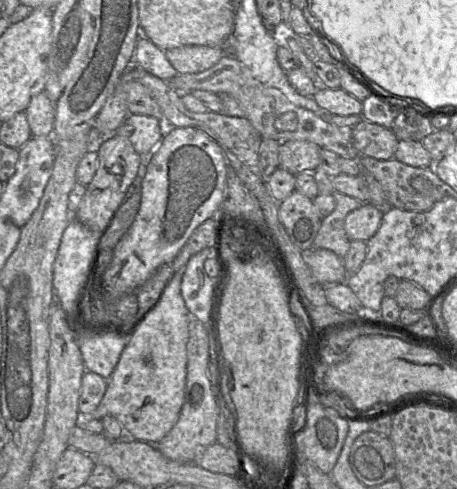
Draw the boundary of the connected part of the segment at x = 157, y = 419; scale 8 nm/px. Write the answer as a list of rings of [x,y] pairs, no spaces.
[[[184,268],[176,271],[164,289],[156,305],[131,329],[131,337],[120,360],[107,380],[105,395],[96,410],[90,414],[79,412],[76,426],[85,429],[85,424],[106,415],[114,416],[132,439],[150,444],[159,443],[176,424],[184,402],[187,377],[187,343],[189,339],[190,312],[181,295]]]

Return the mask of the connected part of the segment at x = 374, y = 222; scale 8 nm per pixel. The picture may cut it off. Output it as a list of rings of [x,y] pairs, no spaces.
[[[367,202],[351,211],[345,218],[345,231],[348,238],[351,241],[367,242],[378,231],[384,210]]]

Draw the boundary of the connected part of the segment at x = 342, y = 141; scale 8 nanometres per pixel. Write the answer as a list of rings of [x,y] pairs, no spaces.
[[[226,55],[211,68],[194,74],[177,74],[168,84],[177,92],[190,93],[203,90],[215,94],[226,93],[242,107],[246,118],[252,123],[262,138],[280,143],[295,140],[313,142],[322,149],[328,149],[340,157],[358,159],[359,153],[350,137],[350,131],[328,123],[314,112],[291,103],[279,90],[263,85],[255,79],[251,71],[233,55]]]

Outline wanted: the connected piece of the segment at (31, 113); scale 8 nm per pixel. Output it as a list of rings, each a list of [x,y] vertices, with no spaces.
[[[45,91],[31,98],[25,113],[32,136],[53,135],[55,109]]]

